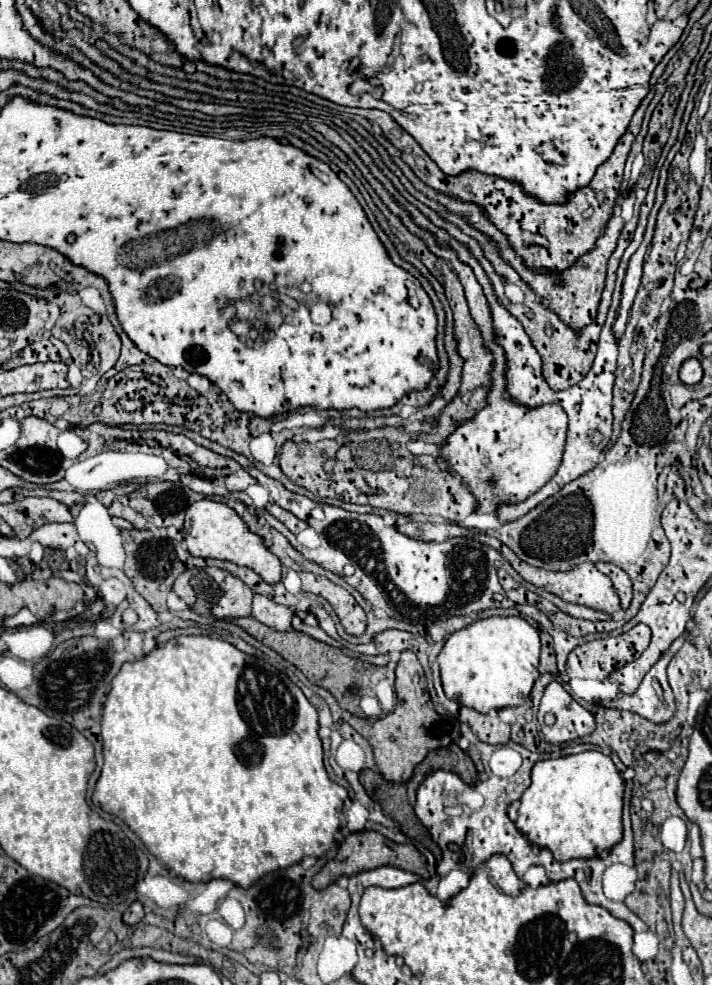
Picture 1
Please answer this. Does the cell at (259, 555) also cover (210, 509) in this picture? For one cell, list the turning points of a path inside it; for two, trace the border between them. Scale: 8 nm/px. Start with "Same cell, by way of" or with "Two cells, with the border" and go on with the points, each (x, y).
Same cell, by way of (235, 533)

